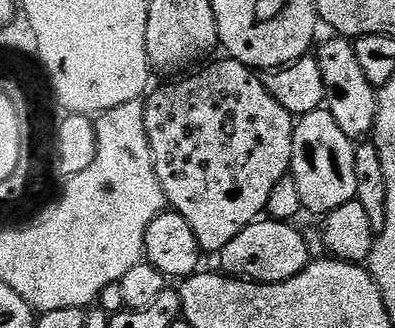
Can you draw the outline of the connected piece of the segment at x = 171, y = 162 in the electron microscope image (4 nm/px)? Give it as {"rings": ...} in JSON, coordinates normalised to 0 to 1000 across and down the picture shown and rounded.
{"rings":[[[570,183],[552,186],[544,198],[527,201],[524,210],[504,207],[491,216],[504,216],[504,223],[491,223],[484,235],[446,250],[443,259],[405,262],[390,287],[382,280],[365,308],[370,323],[365,387],[375,399],[375,424],[385,448],[385,497],[395,509],[395,546],[405,546],[405,570],[415,570],[415,595],[428,634],[438,646],[466,655],[466,668],[476,668],[476,692],[486,692],[501,747],[511,756],[514,774],[522,777],[532,777],[532,771],[542,771],[542,777],[559,774],[562,759],[577,753],[577,741],[587,741],[587,729],[597,729],[597,716],[608,716],[608,704],[618,704],[618,692],[643,683],[673,649],[673,622],[678,604],[689,595],[691,576],[699,573],[699,558],[709,558],[709,546],[719,546],[734,527],[739,424],[744,421],[749,378],[739,348],[719,338],[719,326],[709,326],[709,314],[699,314],[699,302],[689,302],[689,290],[673,271],[671,244],[646,213],[630,210],[623,198],[610,198],[605,186]]]}

